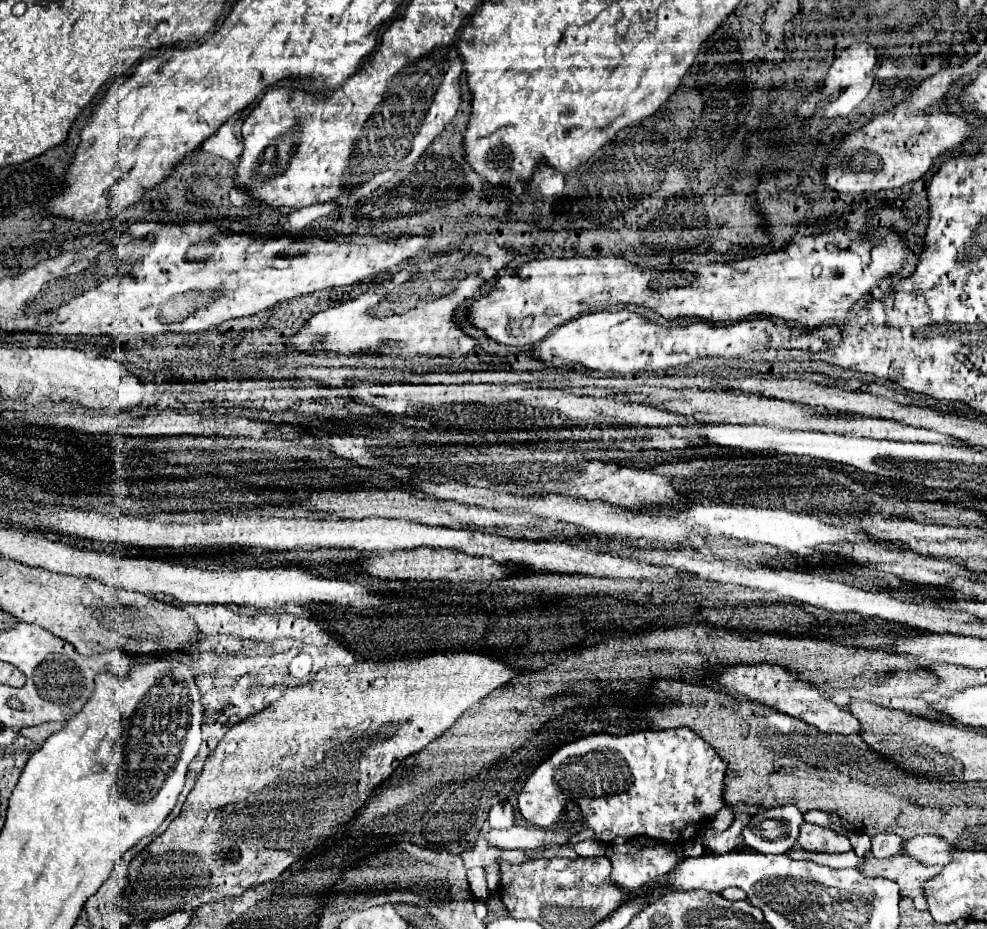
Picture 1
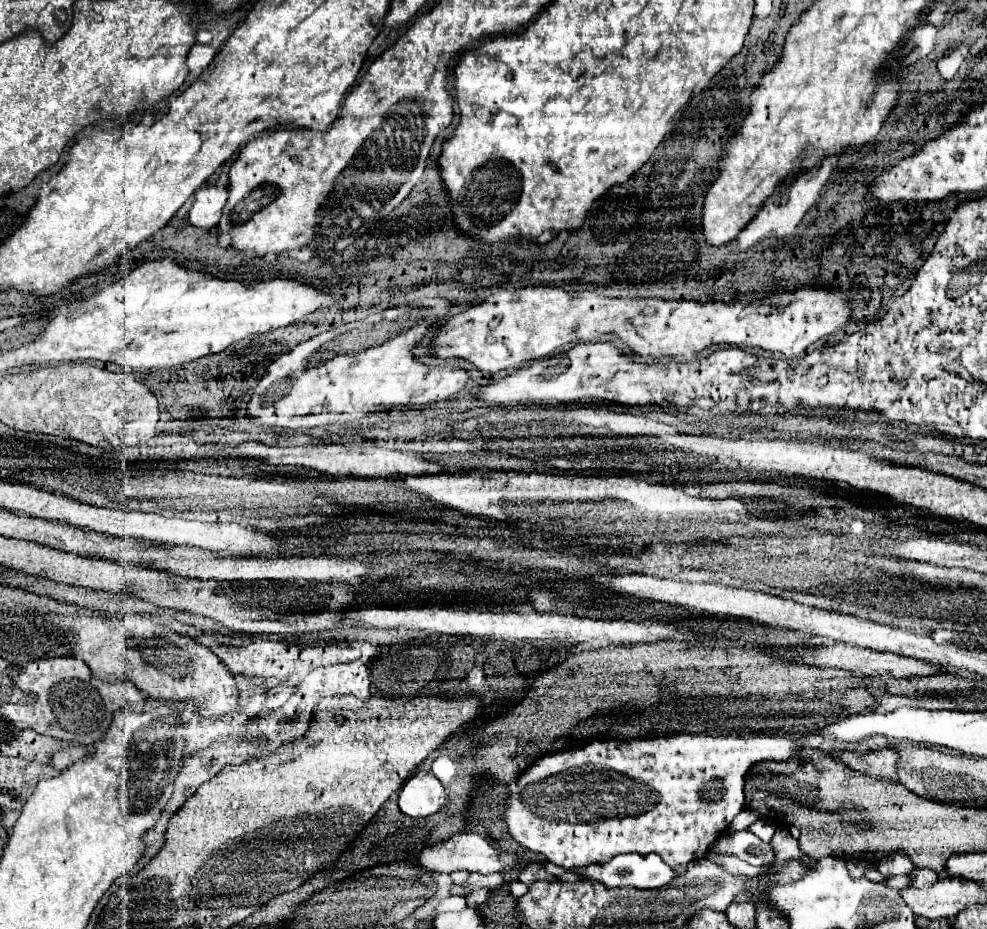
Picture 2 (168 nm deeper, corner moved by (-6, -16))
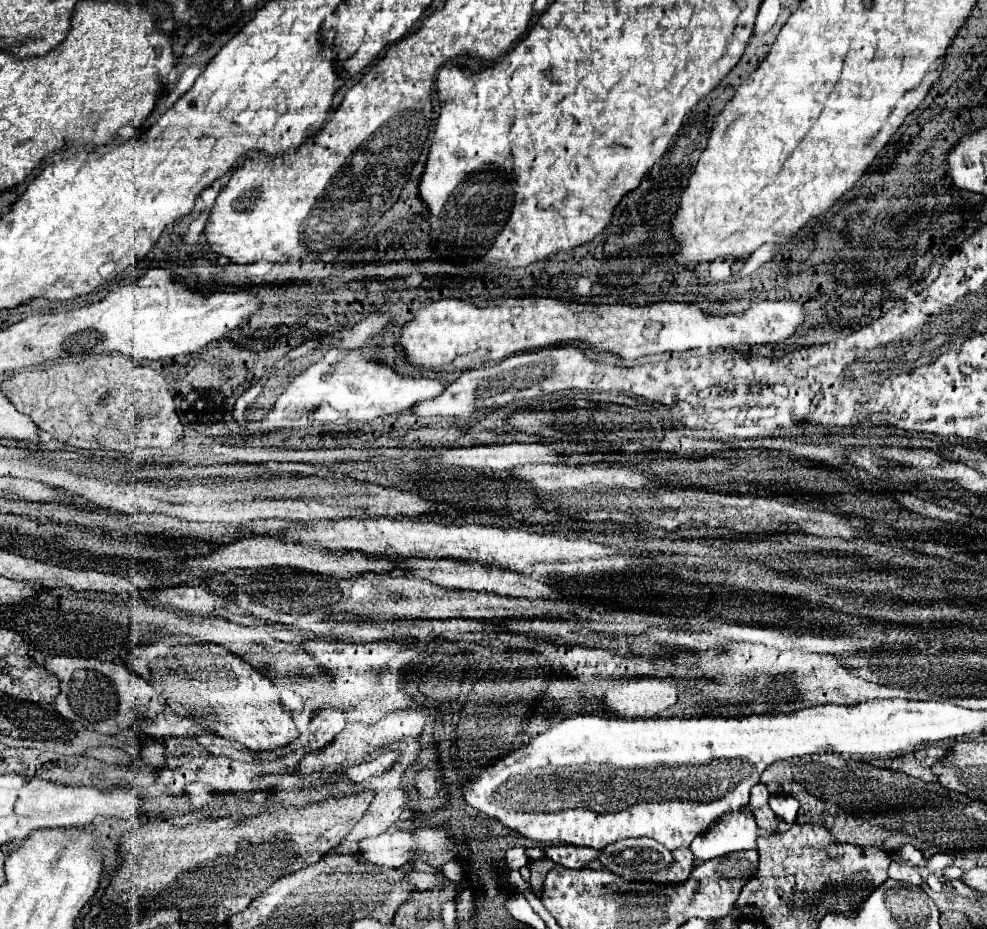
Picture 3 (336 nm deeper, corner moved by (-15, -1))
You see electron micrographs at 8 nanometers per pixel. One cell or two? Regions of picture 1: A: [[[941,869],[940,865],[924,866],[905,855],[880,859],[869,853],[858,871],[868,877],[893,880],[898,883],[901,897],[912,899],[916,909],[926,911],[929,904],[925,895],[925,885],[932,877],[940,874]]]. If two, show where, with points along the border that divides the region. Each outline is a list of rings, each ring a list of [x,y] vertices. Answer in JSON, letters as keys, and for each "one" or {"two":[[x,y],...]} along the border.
{"A":"one"}

